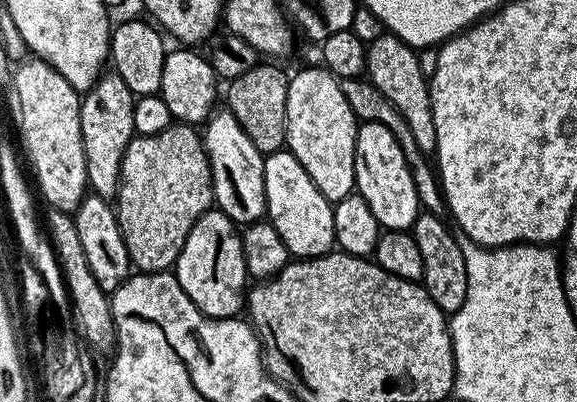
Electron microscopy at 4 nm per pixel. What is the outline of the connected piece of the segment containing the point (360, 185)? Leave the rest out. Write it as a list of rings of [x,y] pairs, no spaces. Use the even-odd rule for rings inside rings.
[[[362,123],[356,137],[357,194],[364,197],[368,209],[373,213],[379,228],[388,231],[410,231],[420,214],[416,185],[412,185],[412,173],[408,173],[408,161],[396,145],[389,129],[375,123]]]

